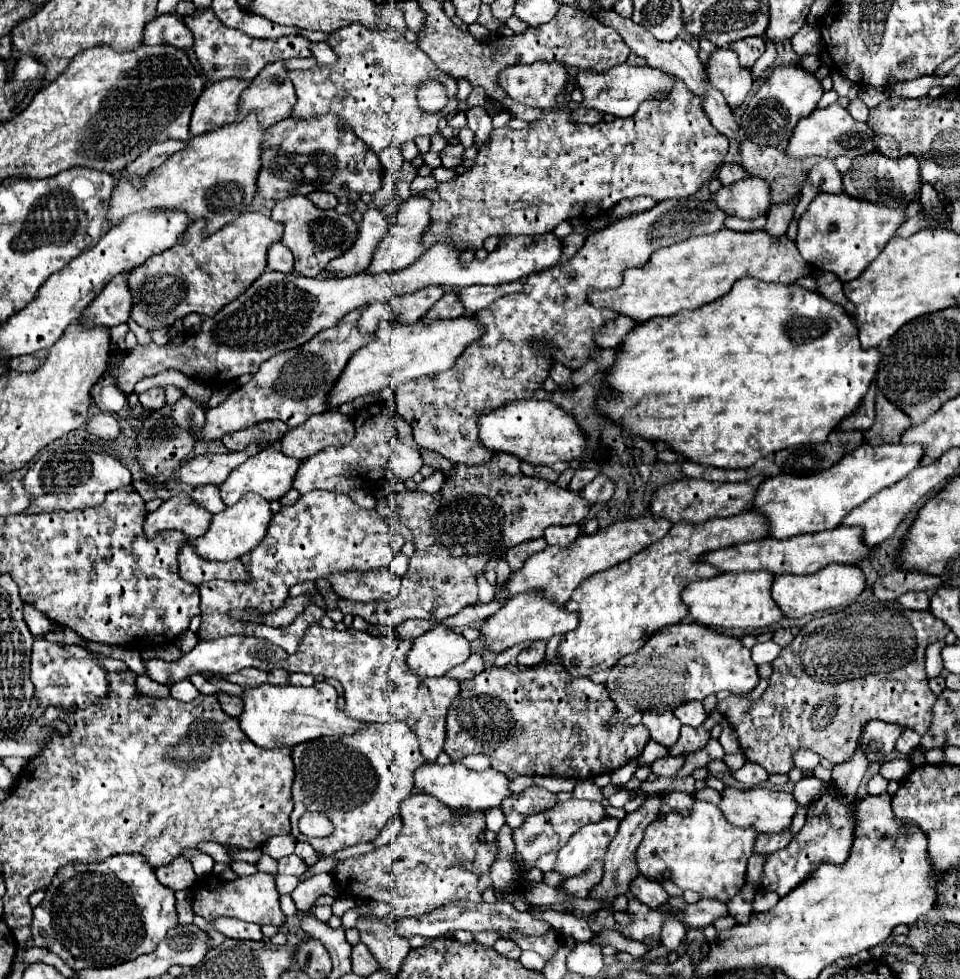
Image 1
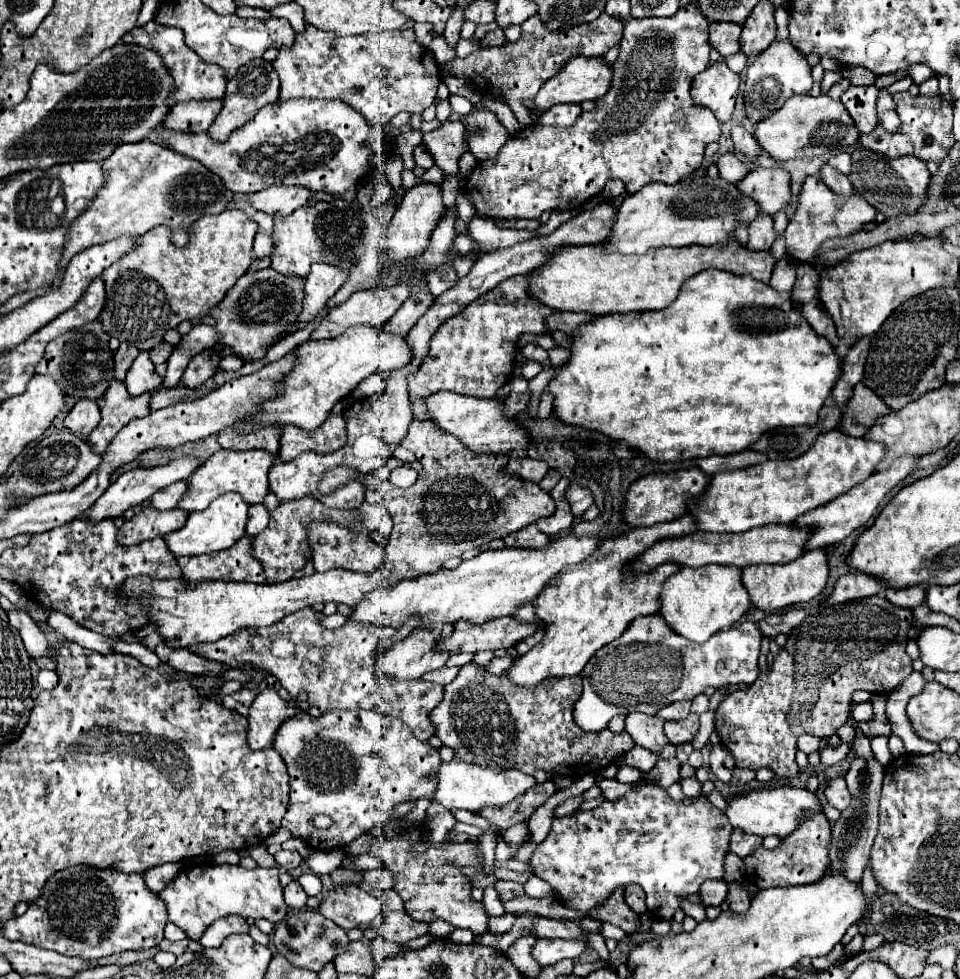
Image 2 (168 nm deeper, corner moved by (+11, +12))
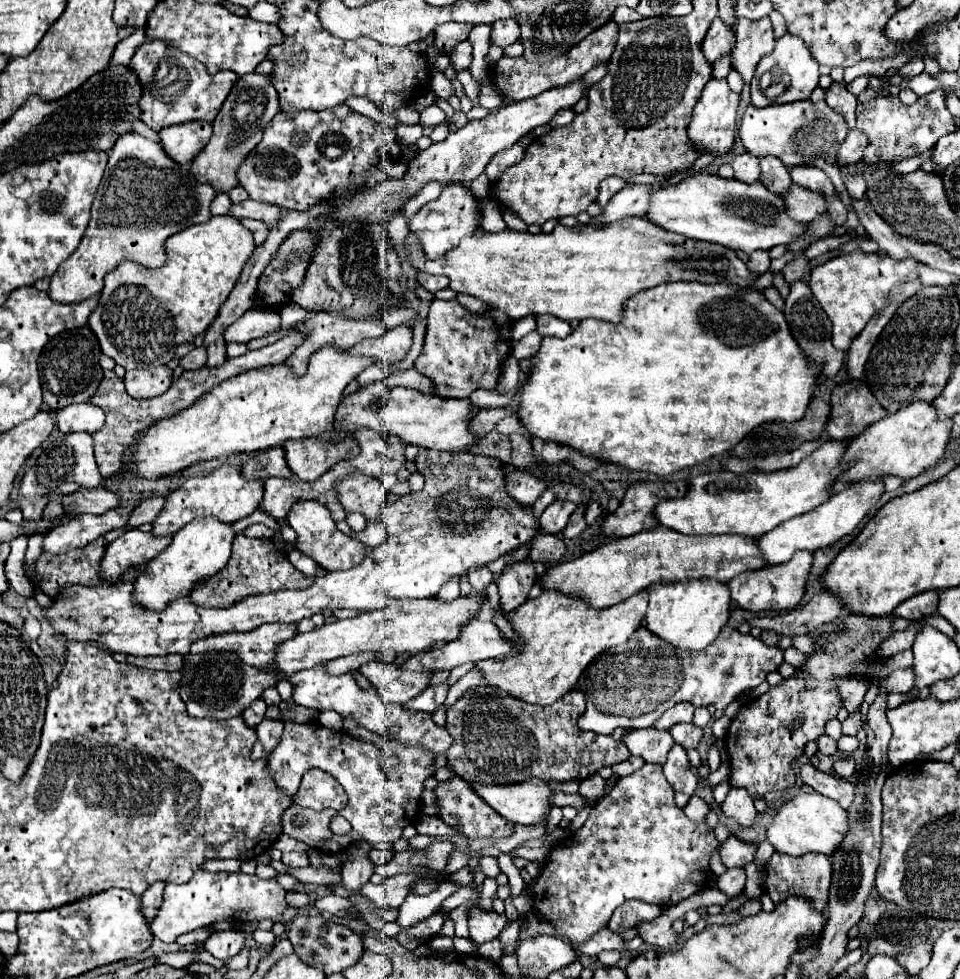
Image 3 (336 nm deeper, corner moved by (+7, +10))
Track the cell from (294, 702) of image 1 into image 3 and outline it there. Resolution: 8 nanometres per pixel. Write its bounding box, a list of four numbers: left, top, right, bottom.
[251,720,283,760]

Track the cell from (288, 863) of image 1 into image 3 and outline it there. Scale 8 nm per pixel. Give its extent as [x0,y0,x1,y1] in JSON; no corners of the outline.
[281,852,309,868]

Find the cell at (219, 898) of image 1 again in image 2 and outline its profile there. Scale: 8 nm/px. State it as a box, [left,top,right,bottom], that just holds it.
[161,866,287,940]

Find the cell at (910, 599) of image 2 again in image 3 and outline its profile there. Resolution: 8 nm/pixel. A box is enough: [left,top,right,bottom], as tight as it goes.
[895,592,937,620]

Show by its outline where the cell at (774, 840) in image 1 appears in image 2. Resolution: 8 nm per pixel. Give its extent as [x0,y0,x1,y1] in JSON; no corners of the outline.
[731,828,763,858]

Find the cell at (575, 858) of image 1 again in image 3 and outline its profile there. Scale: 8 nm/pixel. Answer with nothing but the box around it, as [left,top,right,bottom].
[529,744,717,954]

